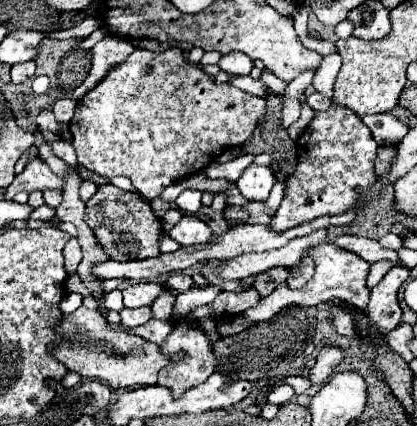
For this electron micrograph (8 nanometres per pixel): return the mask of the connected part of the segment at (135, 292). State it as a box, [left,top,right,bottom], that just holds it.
[122,282,160,308]

